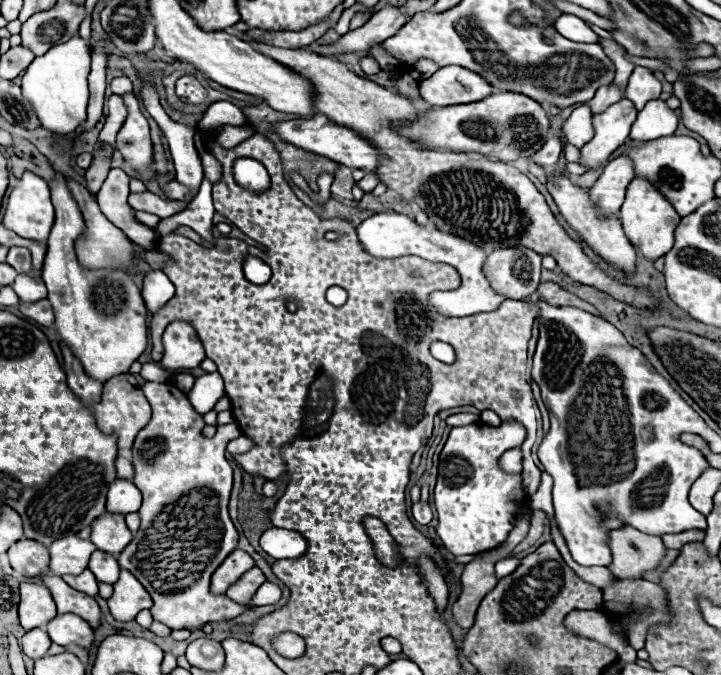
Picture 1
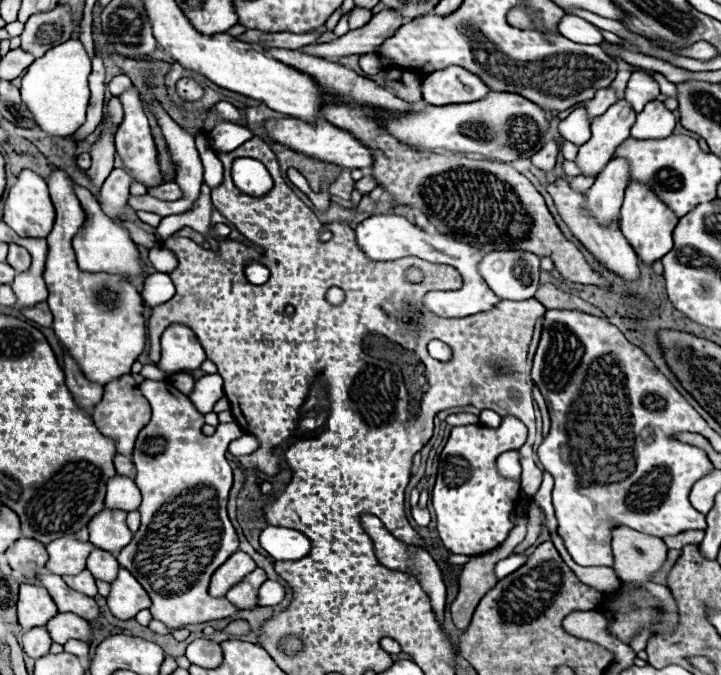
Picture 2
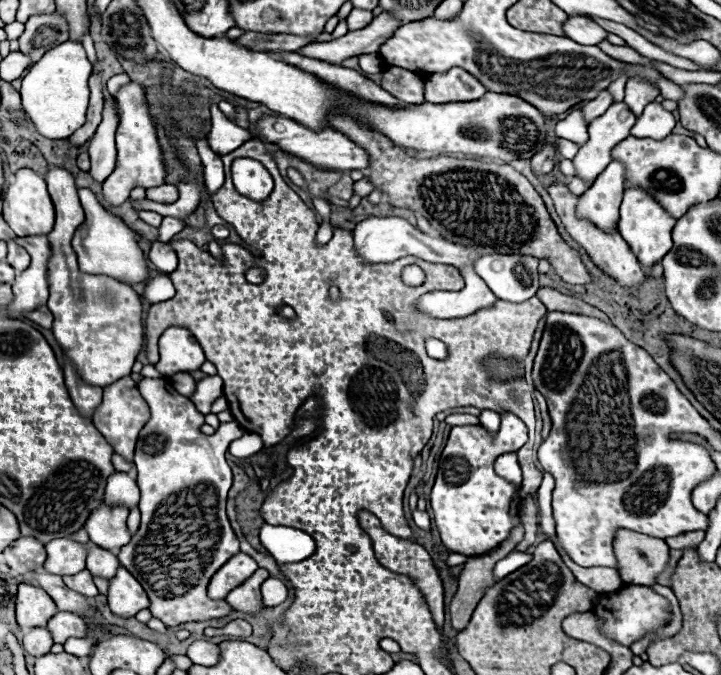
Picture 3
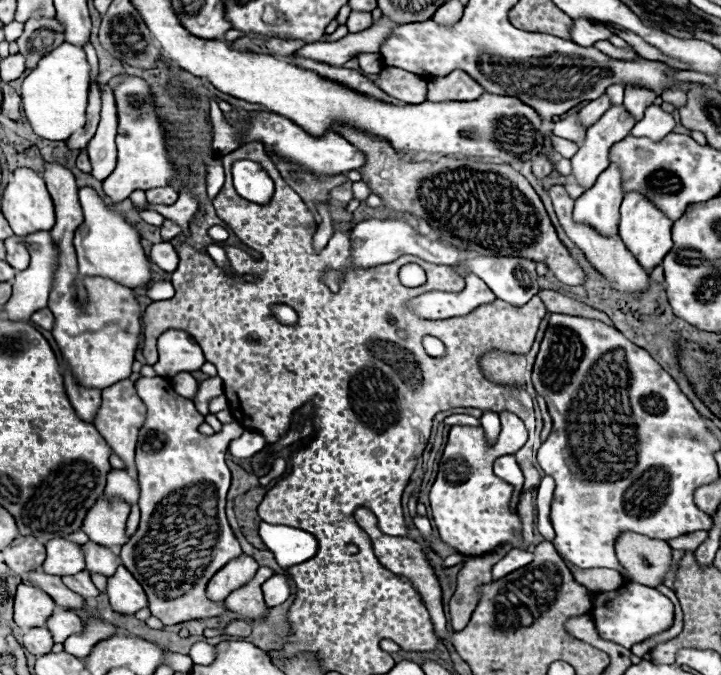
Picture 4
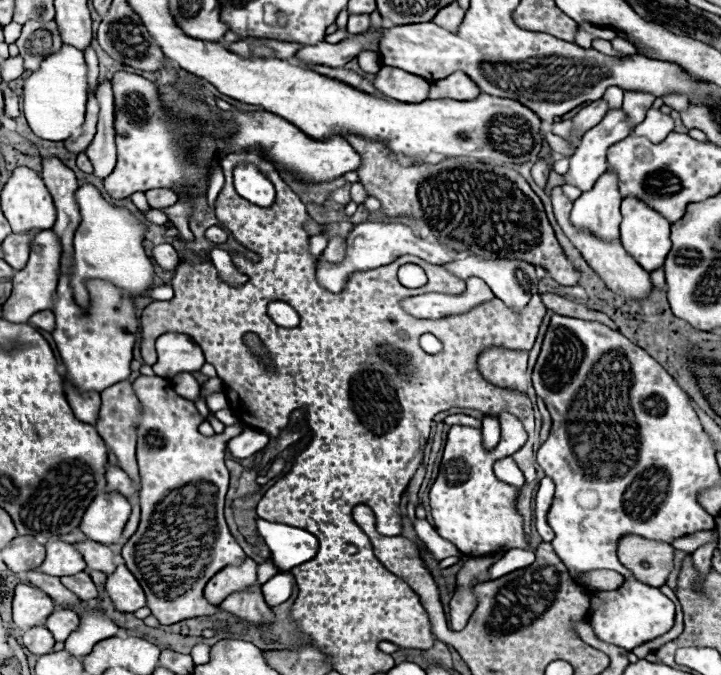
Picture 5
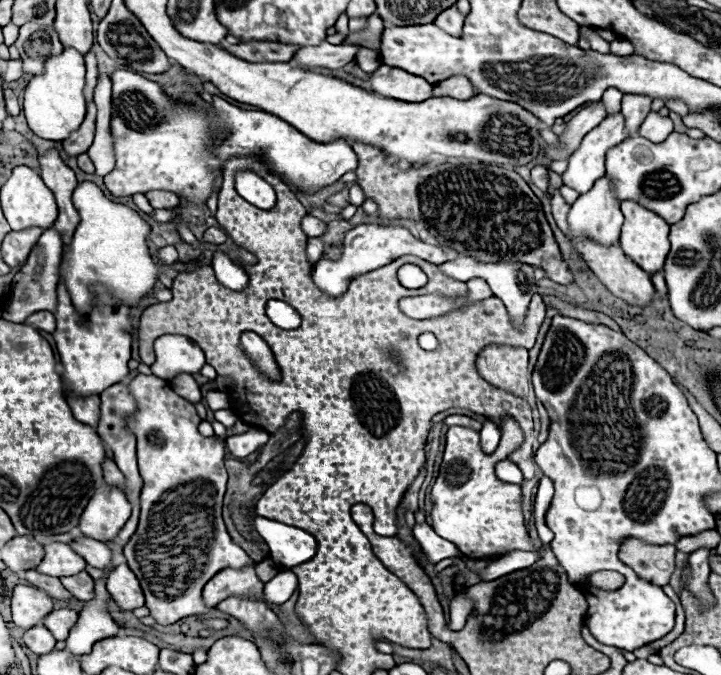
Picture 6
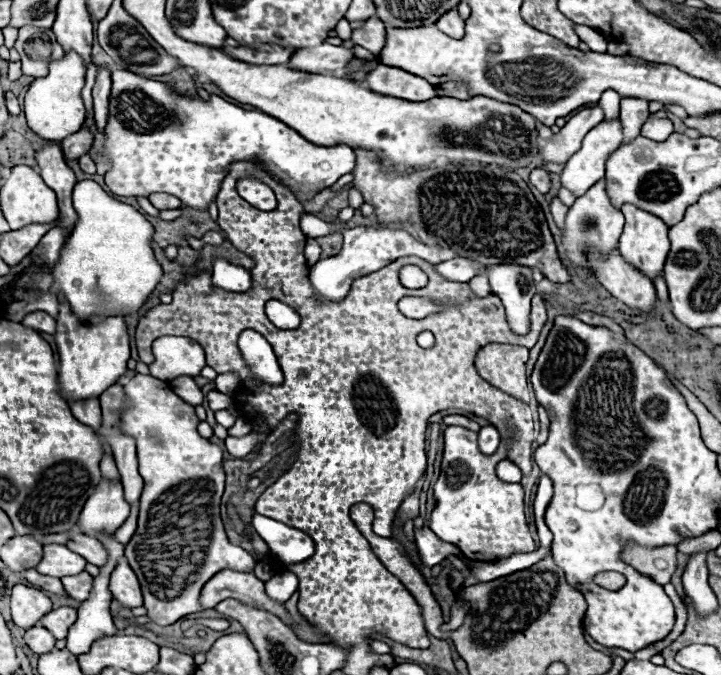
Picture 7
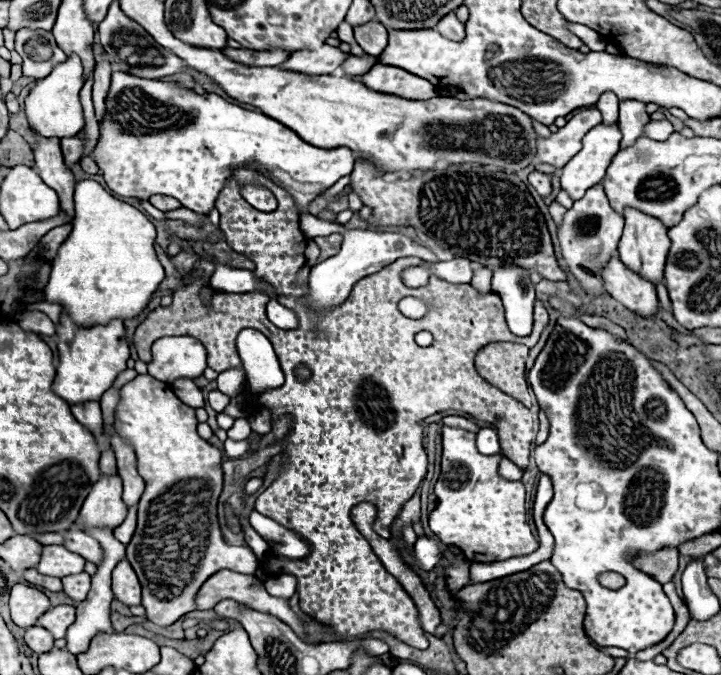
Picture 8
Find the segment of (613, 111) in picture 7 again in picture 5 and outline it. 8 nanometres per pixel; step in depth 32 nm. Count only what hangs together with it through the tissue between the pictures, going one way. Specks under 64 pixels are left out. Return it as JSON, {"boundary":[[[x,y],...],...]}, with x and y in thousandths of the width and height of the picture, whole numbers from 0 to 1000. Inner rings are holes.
{"boundary":[[[849,127],[849,130],[843,130],[843,133],[840,133],[838,145],[843,148],[843,157],[846,157],[846,160],[860,160],[863,139],[865,139],[865,133],[863,133],[863,130],[854,130],[854,127]]]}

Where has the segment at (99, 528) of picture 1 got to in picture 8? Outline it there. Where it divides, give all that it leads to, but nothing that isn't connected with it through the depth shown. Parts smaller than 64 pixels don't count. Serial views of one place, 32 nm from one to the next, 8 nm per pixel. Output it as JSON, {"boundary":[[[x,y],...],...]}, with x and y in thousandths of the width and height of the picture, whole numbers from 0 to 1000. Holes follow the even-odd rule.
{"boundary":[[[139,705],[117,750],[111,756],[111,770],[119,782],[164,782],[178,761],[178,750],[169,741],[169,711],[166,705]]]}

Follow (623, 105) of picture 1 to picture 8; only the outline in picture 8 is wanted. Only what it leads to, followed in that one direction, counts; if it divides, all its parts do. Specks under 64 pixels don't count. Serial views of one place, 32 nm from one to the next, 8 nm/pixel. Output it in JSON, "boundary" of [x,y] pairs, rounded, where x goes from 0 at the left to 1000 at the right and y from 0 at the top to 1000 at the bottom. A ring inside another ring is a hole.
{"boundary":[[[829,184],[807,204],[807,222],[793,231],[793,237],[779,249],[777,270],[779,279],[804,296],[810,284],[827,276],[843,249],[843,240],[860,219],[860,190],[857,184]]]}

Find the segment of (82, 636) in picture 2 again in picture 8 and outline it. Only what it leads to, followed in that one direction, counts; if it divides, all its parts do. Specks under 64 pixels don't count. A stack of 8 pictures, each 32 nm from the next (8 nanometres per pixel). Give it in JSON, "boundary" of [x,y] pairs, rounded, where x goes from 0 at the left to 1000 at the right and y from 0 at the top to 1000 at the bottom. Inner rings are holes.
{"boundary":[[[75,898],[61,913],[55,913],[53,924],[72,936],[75,945],[89,945],[97,924],[103,924],[105,901],[103,898]]]}

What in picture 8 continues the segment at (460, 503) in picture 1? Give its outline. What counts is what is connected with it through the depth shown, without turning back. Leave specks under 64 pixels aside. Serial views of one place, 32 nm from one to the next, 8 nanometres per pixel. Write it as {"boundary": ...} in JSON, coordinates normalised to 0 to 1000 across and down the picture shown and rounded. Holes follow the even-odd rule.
{"boundary":[[[613,634],[613,702],[602,720],[607,747],[596,759],[596,785],[619,806],[635,809],[652,833],[688,833],[710,824],[735,821],[746,812],[732,776],[730,776],[730,726],[724,714],[705,714],[691,705],[691,684],[699,679],[696,670],[688,676],[671,676],[660,664],[657,640],[641,634]]]}

